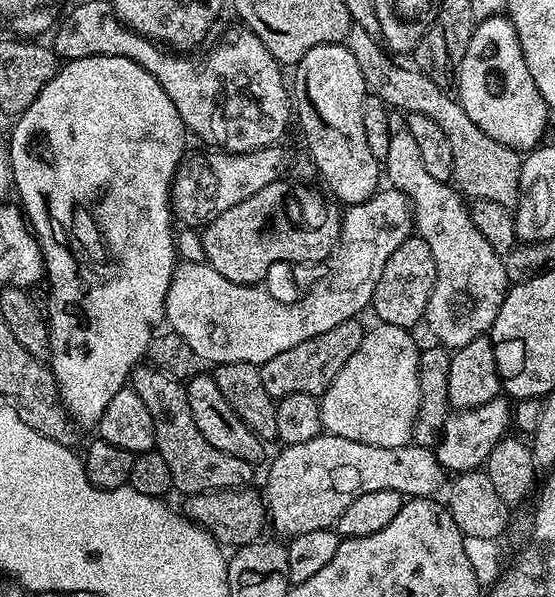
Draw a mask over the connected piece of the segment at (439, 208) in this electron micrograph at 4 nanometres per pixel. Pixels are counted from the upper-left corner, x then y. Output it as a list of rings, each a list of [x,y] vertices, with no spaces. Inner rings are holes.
[[[390,114],[390,149],[382,161],[382,171],[393,188],[401,191],[408,198],[412,208],[412,217],[415,230],[419,238],[430,245],[430,253],[434,253],[434,265],[436,266],[436,280],[434,289],[430,293],[426,324],[432,330],[432,335],[437,344],[456,350],[470,341],[474,341],[480,335],[488,335],[494,325],[494,317],[498,317],[498,309],[504,300],[504,294],[510,286],[506,277],[504,260],[497,251],[486,241],[486,237],[474,225],[472,212],[465,196],[455,186],[434,181],[430,173],[426,173],[426,165],[422,165],[422,153],[418,153],[418,141],[410,137],[408,120],[402,114]]]

